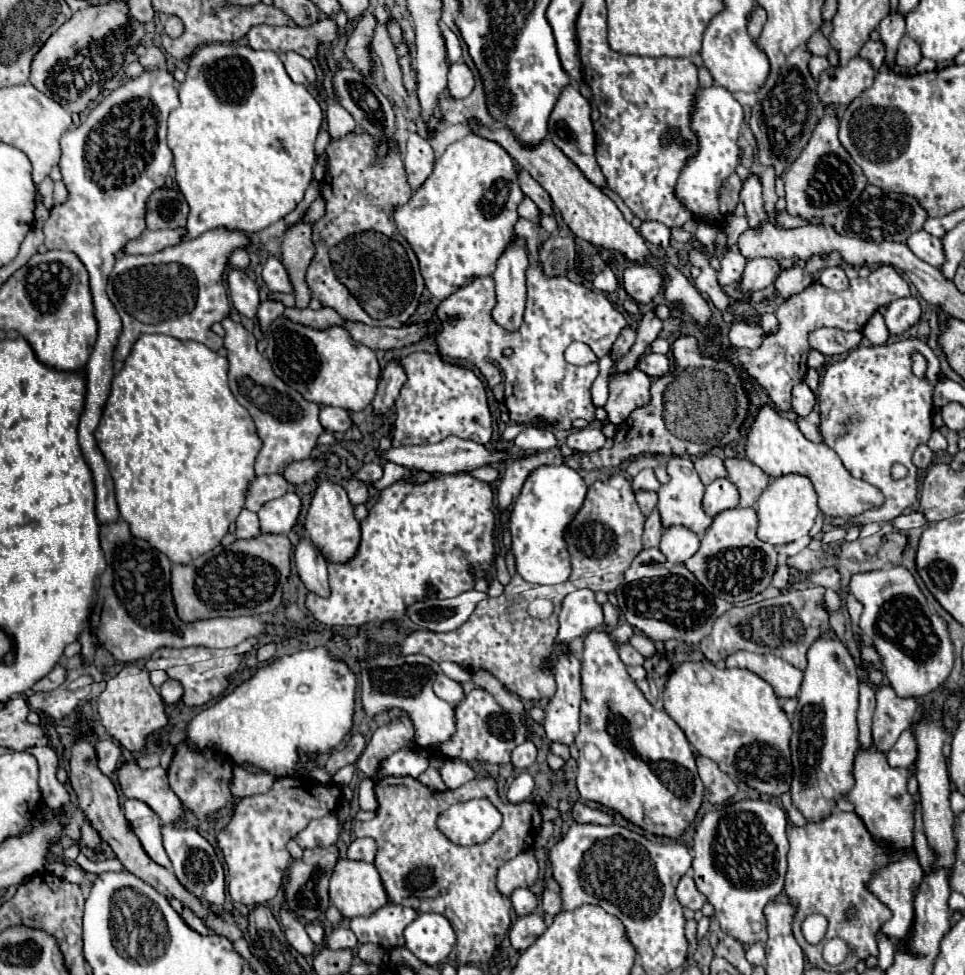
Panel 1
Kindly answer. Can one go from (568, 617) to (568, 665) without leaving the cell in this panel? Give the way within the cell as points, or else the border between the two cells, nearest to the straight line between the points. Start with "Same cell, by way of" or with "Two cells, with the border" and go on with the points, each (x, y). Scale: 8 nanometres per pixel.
Two cells, with the border (554, 673), (556, 672), (556, 665), (558, 659), (561, 656), (572, 654)

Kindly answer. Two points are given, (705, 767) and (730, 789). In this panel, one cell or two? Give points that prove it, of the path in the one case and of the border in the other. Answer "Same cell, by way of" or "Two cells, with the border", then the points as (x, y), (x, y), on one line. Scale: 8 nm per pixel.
Same cell, by way of (715, 771), (730, 788)

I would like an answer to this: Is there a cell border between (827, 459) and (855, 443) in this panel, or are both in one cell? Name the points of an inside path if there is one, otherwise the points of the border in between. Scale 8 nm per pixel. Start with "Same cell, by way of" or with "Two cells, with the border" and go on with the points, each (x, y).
Two cells, with the border (821, 443), (826, 444), (837, 453), (838, 459), (841, 459), (843, 466), (845, 466), (847, 472), (853, 478), (864, 480), (866, 483)

